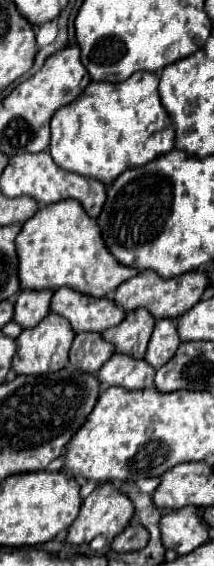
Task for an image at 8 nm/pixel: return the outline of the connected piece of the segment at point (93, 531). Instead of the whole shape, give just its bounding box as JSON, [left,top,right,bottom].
[65,482,131,546]

